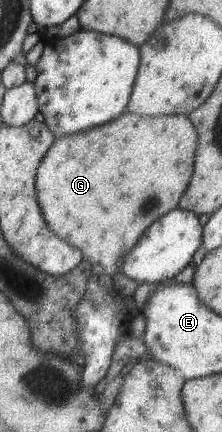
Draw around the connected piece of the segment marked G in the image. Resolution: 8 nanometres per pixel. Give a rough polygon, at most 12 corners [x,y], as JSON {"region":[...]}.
{"region":[[121,113],[53,141],[36,201],[110,278],[178,208],[197,135]]}

